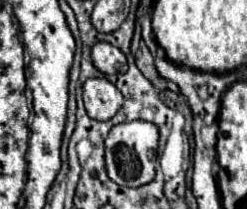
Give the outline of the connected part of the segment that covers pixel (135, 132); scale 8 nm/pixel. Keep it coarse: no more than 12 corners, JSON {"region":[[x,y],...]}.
{"region":[[149,121],[113,125],[107,175],[125,187],[155,177],[159,129]]}

